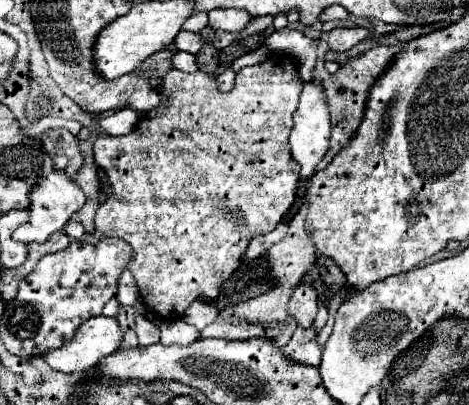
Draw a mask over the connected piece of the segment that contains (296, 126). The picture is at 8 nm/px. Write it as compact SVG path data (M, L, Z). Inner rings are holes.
M307 81L303 83L301 101L293 115L293 129L289 137L291 155L301 165L301 179L309 179L315 173L317 163L323 159L323 155L329 149L329 133L331 133L331 123L329 123L329 103L327 103L325 87L321 83Z

